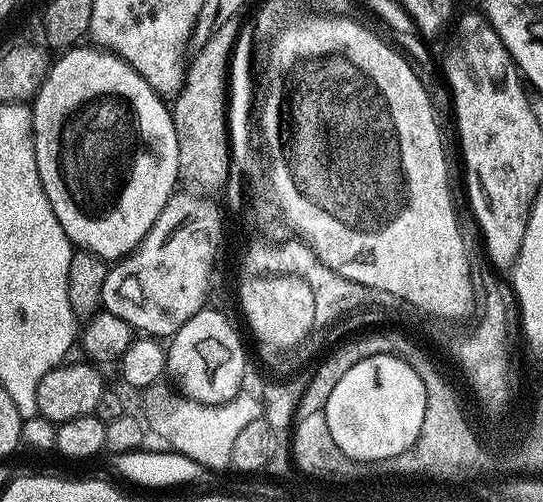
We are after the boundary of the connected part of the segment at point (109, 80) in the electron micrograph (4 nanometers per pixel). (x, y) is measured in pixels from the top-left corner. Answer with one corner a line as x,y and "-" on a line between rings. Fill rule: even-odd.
97,46
90,48
71,47
63,51
58,61
49,65
46,79
39,85
32,97
32,115
34,118
34,149
36,150
36,169
39,170
40,182
44,186
44,194
48,194
48,202
52,206
52,214
56,214
56,222
64,226
64,234
70,243
79,249
91,252
107,262
117,262
123,256
129,256
138,244
152,230
156,218
160,218
161,211
166,204
171,203
174,186
180,182
177,140
173,130
173,118
167,101
154,91
152,85
130,64
125,64
112,52
107,52

